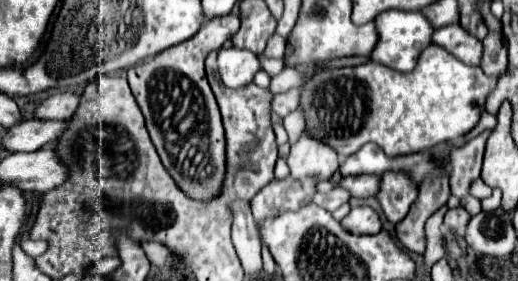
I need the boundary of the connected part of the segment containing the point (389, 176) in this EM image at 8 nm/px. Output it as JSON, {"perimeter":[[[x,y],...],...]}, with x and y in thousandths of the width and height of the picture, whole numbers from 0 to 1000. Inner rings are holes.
{"perimeter":[[[743,616],[736,630],[728,715],[736,722],[739,758],[755,794],[774,786],[801,708],[805,673],[797,673],[797,658],[790,658],[790,644],[774,630],[774,616]]]}

